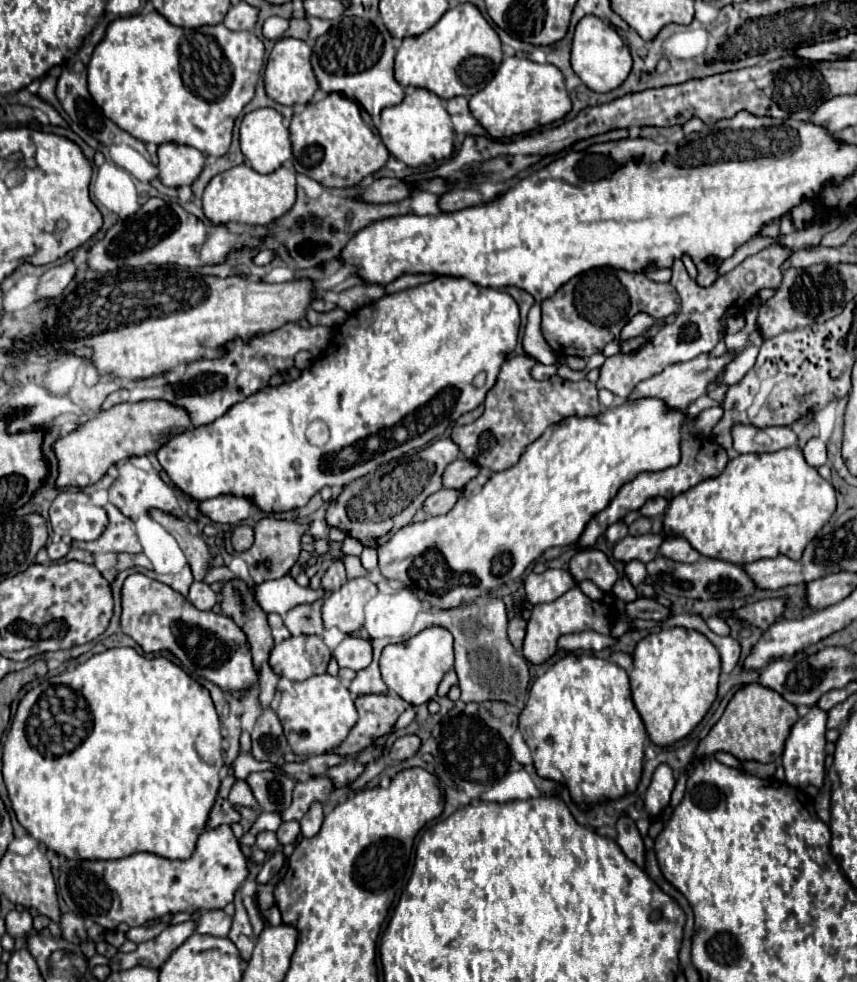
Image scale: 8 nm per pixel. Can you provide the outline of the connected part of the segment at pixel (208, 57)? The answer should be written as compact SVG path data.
M153 11L153 13L139 13L139 15L133 15L133 17L115 19L107 27L105 39L95 47L95 51L91 55L91 61L87 64L87 85L93 101L103 109L103 113L111 121L115 121L115 125L119 125L123 131L131 133L135 139L139 139L143 143L155 143L155 145L163 145L163 143L191 145L191 147L203 151L205 155L221 157L221 155L225 155L229 151L235 119L239 117L239 113L243 111L243 107L255 95L255 85L257 85L259 71L261 71L263 63L265 63L263 43L251 31L229 31L223 23L219 23L219 25L205 25L205 27L199 27L199 29L183 29L183 27L171 25L163 15L159 15L157 11Z

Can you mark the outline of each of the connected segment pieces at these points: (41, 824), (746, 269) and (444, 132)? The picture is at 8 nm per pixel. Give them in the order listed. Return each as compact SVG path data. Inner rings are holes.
M131 647L107 649L103 653L93 655L71 671L65 671L51 679L43 679L21 699L11 729L7 733L7 741L3 745L3 781L17 821L27 829L33 839L37 839L47 849L53 849L57 855L63 855L67 859L105 861L123 859L135 853L155 853L159 857L185 861L193 855L197 839L207 827L209 813L219 791L219 769L223 767L221 743L221 723L209 697L209 691L195 679L191 679L179 665L171 663L165 657L145 659Z
M779 245L767 247L767 249L759 251L757 255L747 257L733 271L721 275L715 281L715 285L711 285L707 289L699 287L689 277L683 261L675 261L671 285L677 289L677 293L681 297L681 313L675 317L673 323L661 327L657 331L657 335L641 347L641 351L637 351L633 355L619 353L619 355L605 359L605 363L601 367L599 381L597 381L597 389L609 389L611 393L615 393L615 397L627 399L631 389L639 381L645 381L645 379L661 373L669 365L695 359L701 353L709 353L725 337L725 325L727 325L729 317L743 313L743 309L751 303L751 299L761 289L779 289L781 279L783 279L781 267L791 255L793 255L793 249L789 249L789 247L779 247Z
M413 89L413 93L405 95L405 99L399 105L383 109L379 135L385 147L389 149L389 153L395 159L407 163L409 167L431 165L431 163L449 159L453 153L455 131L453 131L449 113L445 111L443 101L427 89Z

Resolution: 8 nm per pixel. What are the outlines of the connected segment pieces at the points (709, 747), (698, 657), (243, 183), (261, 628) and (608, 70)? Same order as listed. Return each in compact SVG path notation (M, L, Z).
M749 683L739 689L729 701L721 719L713 725L709 735L699 743L697 755L713 755L717 751L731 753L737 759L771 763L783 755L785 741L791 727L799 721L797 707L785 701L777 691L763 687L761 683Z
M673 627L641 639L633 653L631 693L649 739L659 747L669 747L689 735L713 705L719 675L719 653L699 631Z
M247 163L231 167L215 175L203 193L203 213L215 225L253 225L265 227L283 217L295 203L295 173L279 167L269 175L261 175Z
M235 579L235 581L229 581L225 583L225 589L223 589L223 601L221 601L221 607L223 607L223 613L227 617L231 617L247 635L249 643L251 643L251 653L253 653L253 665L259 673L259 687L261 687L261 705L267 707L273 697L275 697L275 685L279 681L279 675L269 667L269 655L271 655L271 649L275 647L275 641L271 637L271 629L269 629L269 623L267 623L267 615L261 611L261 607L255 603L253 599L253 591L249 589L251 583L243 581L243 579Z
M583 17L583 21L577 23L571 47L571 67L589 89L597 93L617 89L629 77L631 63L631 53L625 41L609 25L603 25L599 17Z

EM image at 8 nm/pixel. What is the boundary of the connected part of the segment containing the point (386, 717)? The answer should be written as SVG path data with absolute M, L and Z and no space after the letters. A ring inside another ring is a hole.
M389 693L387 697L359 697L355 701L355 707L359 711L359 721L343 745L333 749L333 753L339 753L343 757L357 755L377 737L389 733L397 717L407 709L407 703L395 693Z

